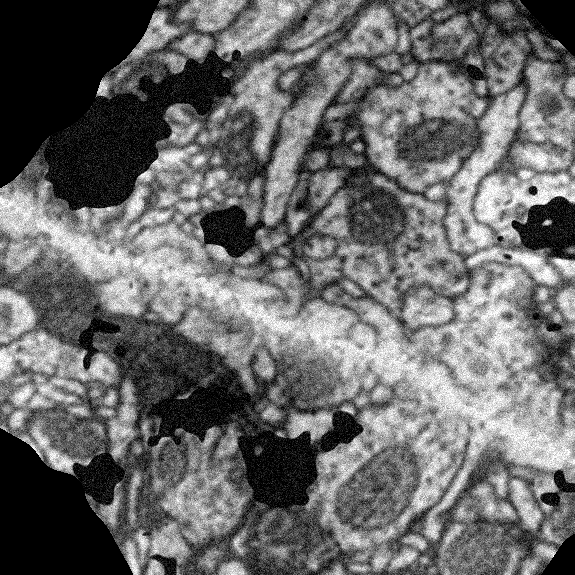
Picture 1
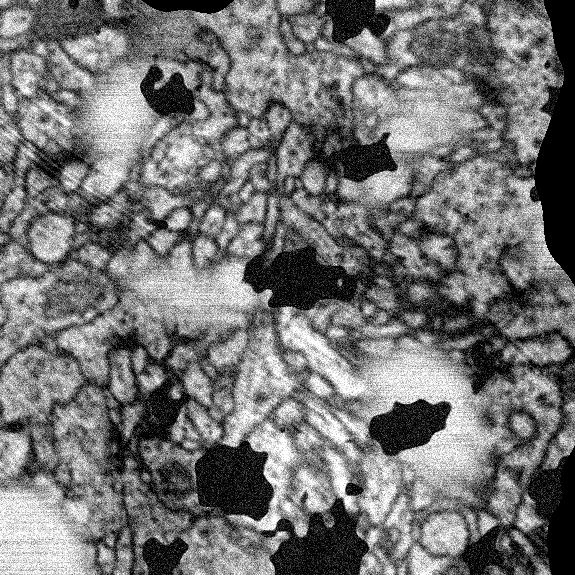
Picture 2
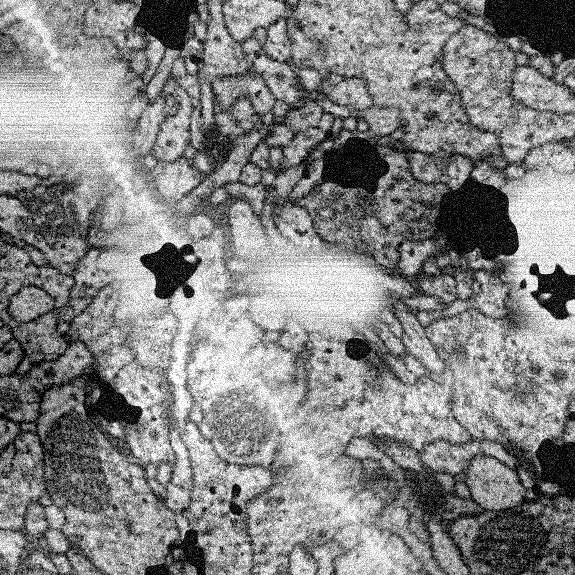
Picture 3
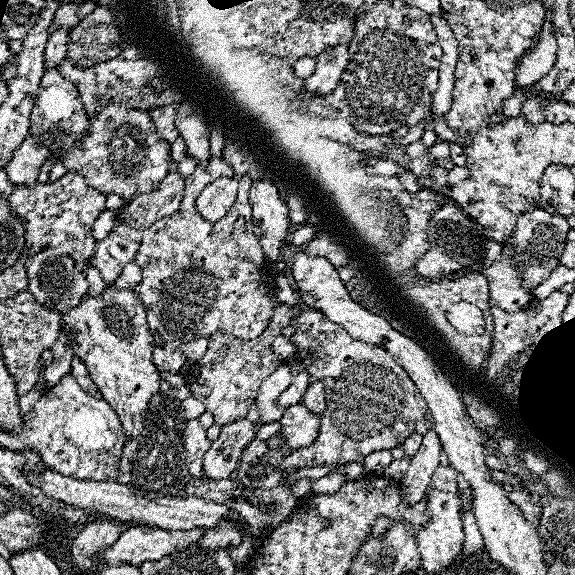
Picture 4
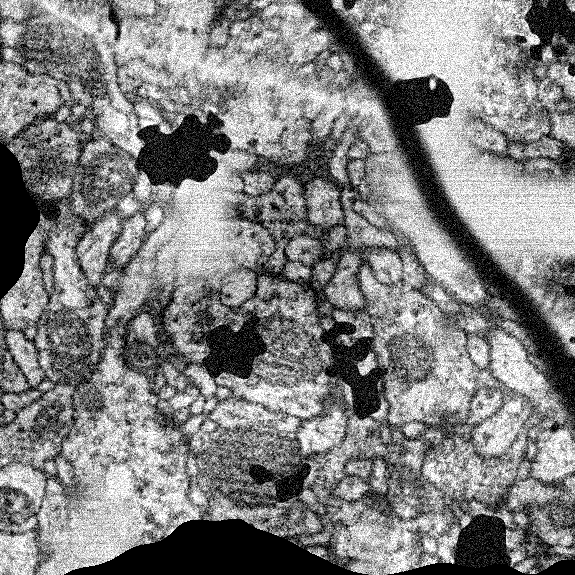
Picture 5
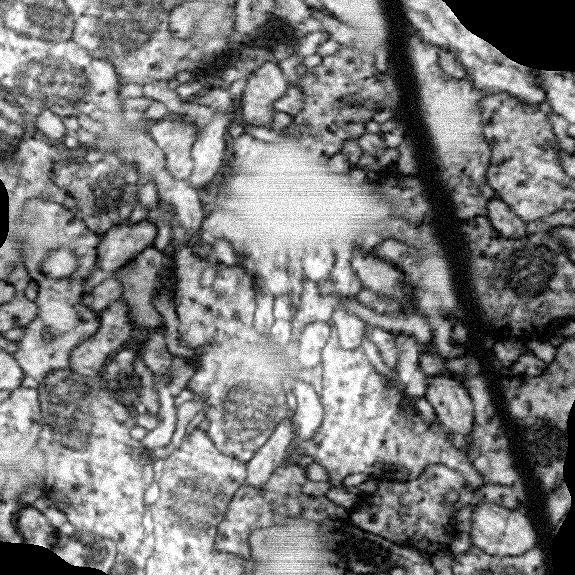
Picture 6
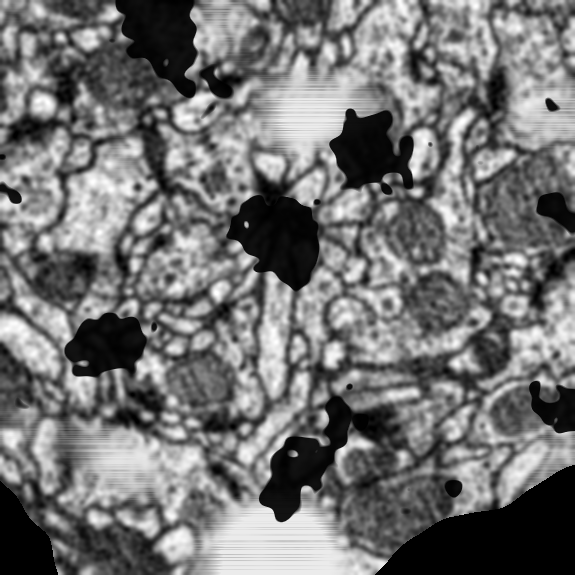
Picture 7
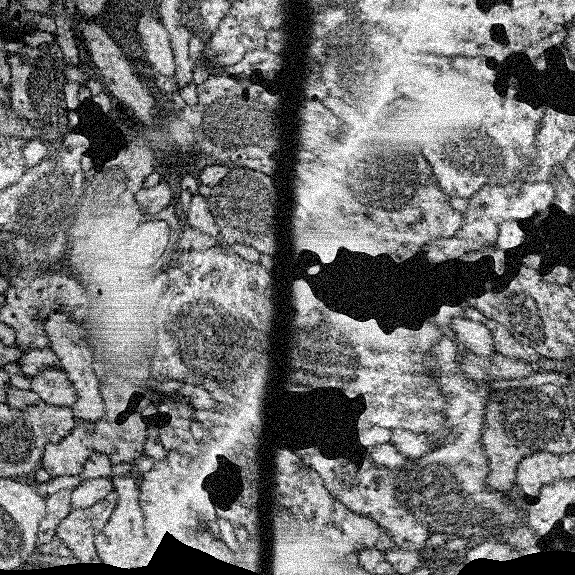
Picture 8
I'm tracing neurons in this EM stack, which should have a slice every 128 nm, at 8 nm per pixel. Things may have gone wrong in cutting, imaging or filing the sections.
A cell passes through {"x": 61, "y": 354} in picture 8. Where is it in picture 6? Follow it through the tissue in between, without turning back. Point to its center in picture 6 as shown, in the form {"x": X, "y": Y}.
{"x": 123, "y": 241}

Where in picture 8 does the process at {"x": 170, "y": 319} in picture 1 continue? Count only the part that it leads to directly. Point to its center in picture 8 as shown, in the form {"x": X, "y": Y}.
{"x": 189, "y": 94}

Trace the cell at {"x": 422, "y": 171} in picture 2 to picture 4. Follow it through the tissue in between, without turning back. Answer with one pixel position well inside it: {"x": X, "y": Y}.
{"x": 74, "y": 432}

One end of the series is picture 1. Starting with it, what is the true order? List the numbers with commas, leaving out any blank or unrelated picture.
1, 8, 4, 7, 5, 6, 3, 2

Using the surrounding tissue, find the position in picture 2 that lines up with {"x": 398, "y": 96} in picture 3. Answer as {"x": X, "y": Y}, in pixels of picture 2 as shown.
{"x": 316, "y": 155}

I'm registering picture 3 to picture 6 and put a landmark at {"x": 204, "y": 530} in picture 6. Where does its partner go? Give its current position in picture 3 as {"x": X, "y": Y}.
{"x": 248, "y": 556}

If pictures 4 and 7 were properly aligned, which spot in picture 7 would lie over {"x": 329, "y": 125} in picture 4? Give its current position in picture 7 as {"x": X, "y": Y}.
{"x": 471, "y": 198}

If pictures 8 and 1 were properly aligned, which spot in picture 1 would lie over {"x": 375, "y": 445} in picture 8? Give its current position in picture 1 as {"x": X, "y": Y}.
{"x": 565, "y": 383}

